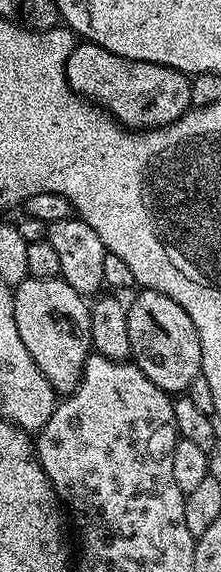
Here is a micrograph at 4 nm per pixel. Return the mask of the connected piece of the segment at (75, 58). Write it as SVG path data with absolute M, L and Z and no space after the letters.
M80 41L69 52L66 76L72 92L98 104L132 132L150 132L168 126L192 109L188 75L161 64L117 56L92 42Z

